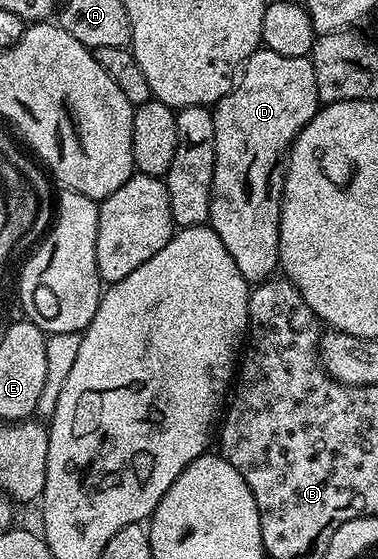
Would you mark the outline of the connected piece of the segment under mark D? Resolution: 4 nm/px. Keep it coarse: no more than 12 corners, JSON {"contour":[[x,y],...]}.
{"contour":[[259,47],[213,106],[211,229],[279,268],[285,158],[318,114],[310,57]]}

